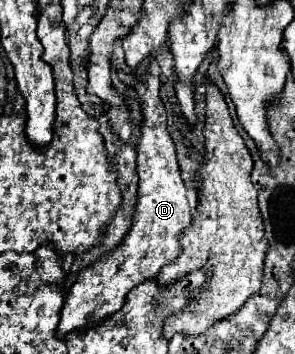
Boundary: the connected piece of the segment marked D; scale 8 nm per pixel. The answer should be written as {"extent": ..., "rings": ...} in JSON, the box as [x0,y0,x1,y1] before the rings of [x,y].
{"extent":[59,60,191,336],"rings":[[[153,60],[147,68],[145,76],[133,76],[123,70],[117,70],[117,78],[131,86],[137,92],[141,102],[141,134],[137,140],[137,174],[139,174],[139,190],[137,190],[137,206],[133,212],[133,224],[125,234],[123,242],[109,254],[101,256],[97,262],[79,272],[77,282],[69,290],[69,296],[61,310],[59,336],[83,328],[87,322],[103,322],[125,304],[125,296],[131,288],[141,284],[147,278],[155,278],[165,264],[171,264],[179,252],[179,234],[191,224],[191,210],[187,202],[187,188],[179,174],[179,164],[175,158],[175,144],[167,132],[167,116],[163,102],[159,98],[159,64]]]}

